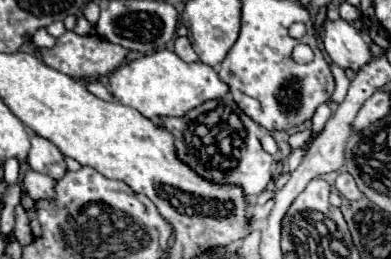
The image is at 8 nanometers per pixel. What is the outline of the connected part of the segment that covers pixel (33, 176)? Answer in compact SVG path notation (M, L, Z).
M28 170L24 172L24 186L26 186L26 192L28 196L38 202L38 200L52 200L56 198L56 192L54 192L54 180L46 174L38 174L34 170Z

